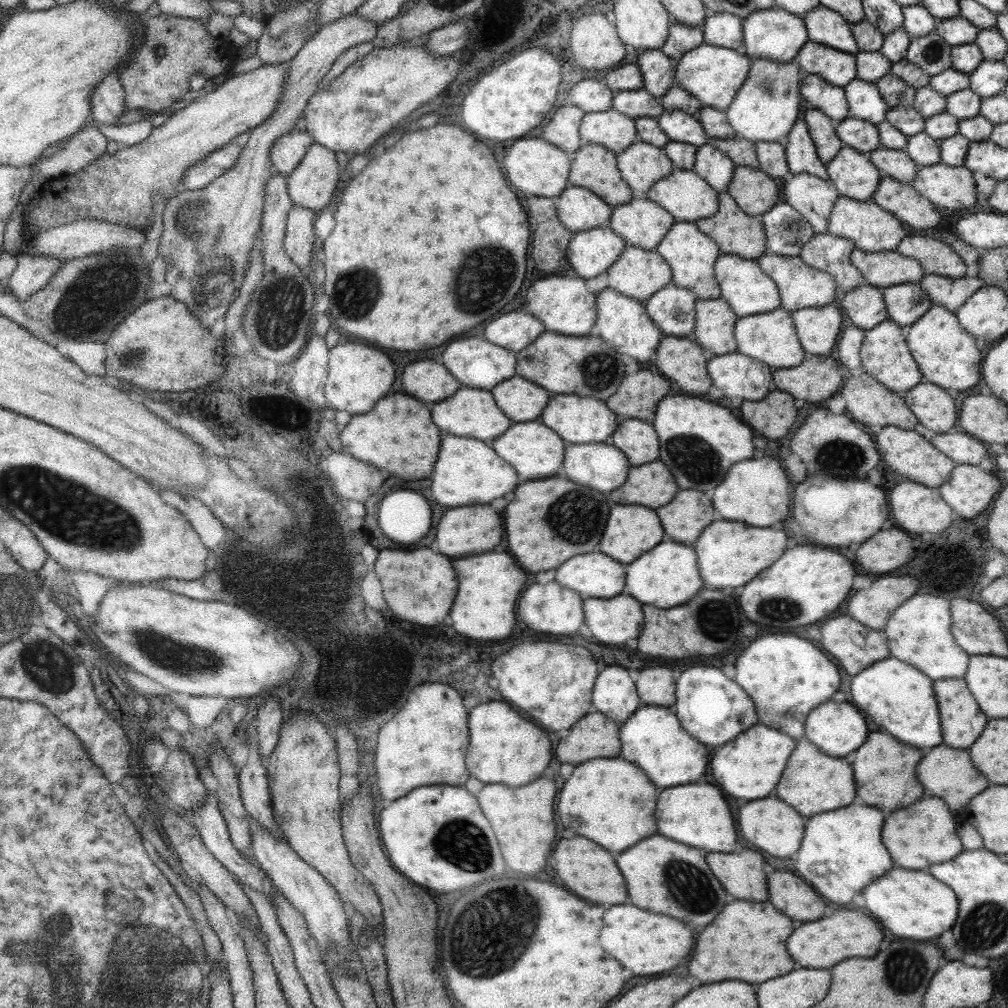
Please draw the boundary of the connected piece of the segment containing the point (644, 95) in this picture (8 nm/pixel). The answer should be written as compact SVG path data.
M645 89L615 91L613 93L612 110L629 118L653 118L664 112L660 98L652 96Z

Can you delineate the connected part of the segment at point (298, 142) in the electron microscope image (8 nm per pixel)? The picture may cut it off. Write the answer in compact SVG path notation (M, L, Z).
M295 128L277 138L270 148L270 160L275 171L285 177L291 174L312 142L307 132Z

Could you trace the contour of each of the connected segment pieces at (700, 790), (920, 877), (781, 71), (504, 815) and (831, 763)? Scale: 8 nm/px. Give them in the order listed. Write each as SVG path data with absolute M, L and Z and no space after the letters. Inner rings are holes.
M711 784L673 786L657 796L655 808L657 832L675 842L703 848L707 852L733 852L737 844L737 830L723 794Z
M891 868L885 876L869 882L861 896L865 898L865 908L875 920L881 922L891 934L911 940L929 940L949 930L957 918L957 898L949 886L937 882L931 874L917 870Z
M753 59L745 80L739 86L736 96L725 111L728 124L737 137L751 142L777 142L787 136L799 116L799 83L802 71L795 59L777 62L769 59Z
M537 778L525 786L508 787L499 784L485 784L477 793L479 808L489 820L493 834L497 836L505 864L523 874L535 874L545 866L545 856L551 850L555 838L553 824L553 796L557 788L553 780Z
M807 739L799 740L783 768L775 796L793 806L801 816L813 816L819 812L841 808L851 804L851 800L855 798L853 770L845 760L825 756L815 746L811 746Z

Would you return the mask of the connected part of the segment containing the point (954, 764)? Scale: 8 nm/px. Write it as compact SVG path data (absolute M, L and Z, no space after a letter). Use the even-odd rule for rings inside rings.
M939 744L939 746L931 748L921 758L921 762L917 764L915 772L917 772L917 780L921 782L921 786L925 790L923 792L923 798L929 798L929 796L943 798L951 812L958 812L955 816L957 828L968 824L966 823L966 819L969 815L962 814L961 809L975 794L979 794L983 788L987 788L987 780L973 768L973 764L969 762L967 750L953 750L953 748L945 746L945 744Z

